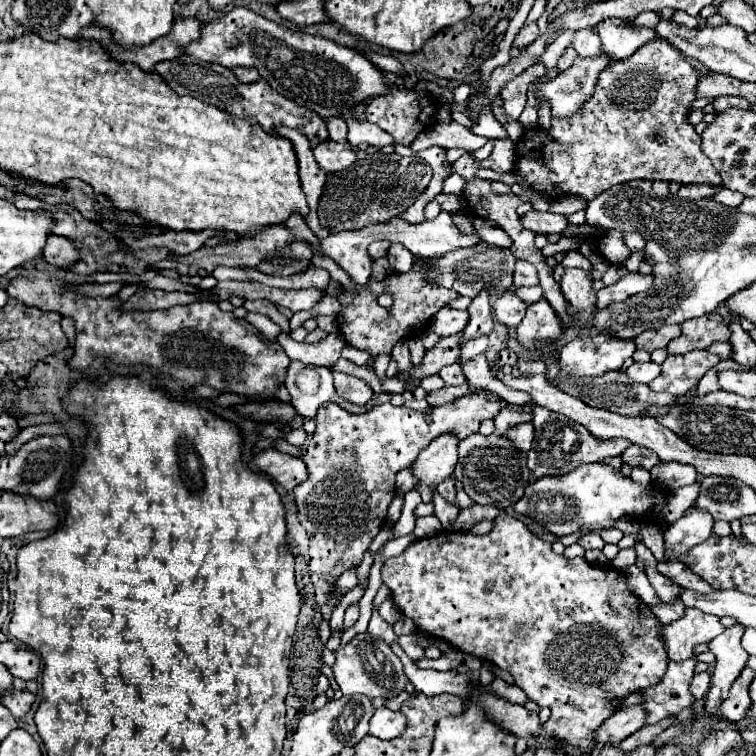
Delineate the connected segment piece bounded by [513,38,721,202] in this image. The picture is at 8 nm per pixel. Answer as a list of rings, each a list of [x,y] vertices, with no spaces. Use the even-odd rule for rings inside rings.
[[[651,40],[639,48],[627,60],[611,60],[609,66],[599,74],[595,92],[587,100],[587,106],[567,120],[551,120],[547,132],[525,130],[521,142],[517,142],[517,162],[513,174],[523,178],[523,188],[539,190],[553,200],[561,196],[583,196],[587,202],[603,194],[615,184],[625,184],[631,180],[665,180],[679,184],[711,184],[721,186],[719,172],[713,162],[701,152],[701,136],[689,122],[691,104],[695,100],[697,72],[685,60],[679,50],[675,50],[667,40]]]

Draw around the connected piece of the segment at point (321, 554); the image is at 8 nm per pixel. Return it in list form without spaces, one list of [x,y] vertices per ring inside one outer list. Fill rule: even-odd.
[[[471,392],[427,414],[393,404],[381,404],[365,414],[351,414],[331,402],[319,408],[315,418],[317,430],[303,458],[307,460],[309,478],[293,494],[299,508],[299,522],[311,540],[309,574],[323,620],[331,618],[333,608],[343,596],[343,592],[335,592],[339,576],[359,566],[371,540],[387,520],[387,506],[395,496],[395,474],[411,466],[419,452],[437,436],[457,432],[463,440],[475,434],[483,420],[495,418],[497,402],[481,392]],[[427,414],[431,416],[431,424],[425,420]]]

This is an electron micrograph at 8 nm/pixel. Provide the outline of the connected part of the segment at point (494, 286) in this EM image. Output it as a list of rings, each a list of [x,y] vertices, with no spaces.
[[[481,242],[469,250],[453,250],[433,262],[435,262],[435,268],[427,270],[427,276],[433,278],[433,282],[441,284],[443,288],[455,290],[459,296],[475,298],[481,292],[481,288],[487,288],[489,294],[493,298],[497,298],[505,290],[509,290],[513,284],[511,274],[513,274],[513,266],[515,266],[515,256],[511,254],[511,250],[489,246],[485,242]]]

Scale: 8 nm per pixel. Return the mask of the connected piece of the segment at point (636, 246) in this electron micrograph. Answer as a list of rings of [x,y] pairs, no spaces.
[[[639,232],[627,234],[627,236],[623,238],[623,242],[627,244],[627,248],[629,248],[631,252],[639,252],[639,250],[643,250],[643,246],[645,246],[645,240],[643,240],[643,236],[641,236]]]

